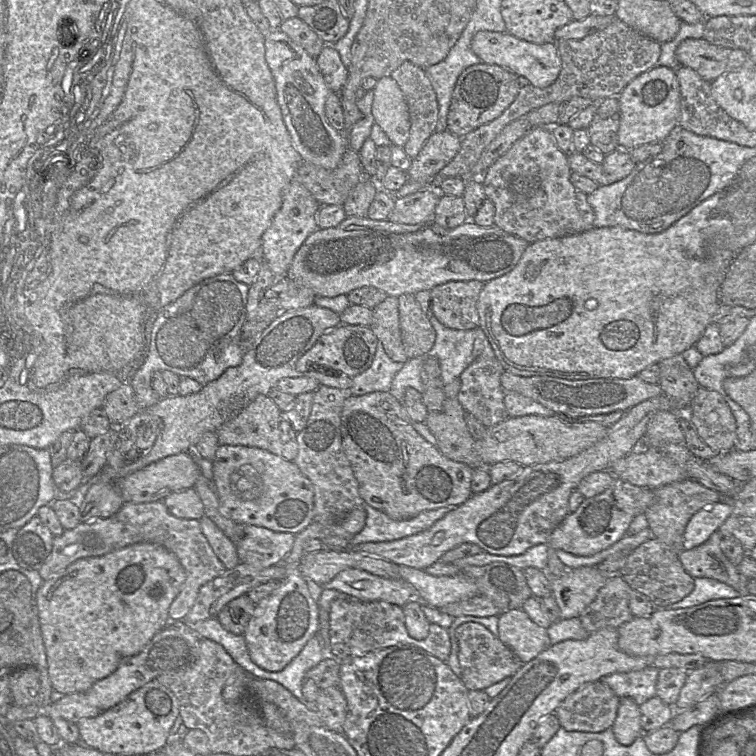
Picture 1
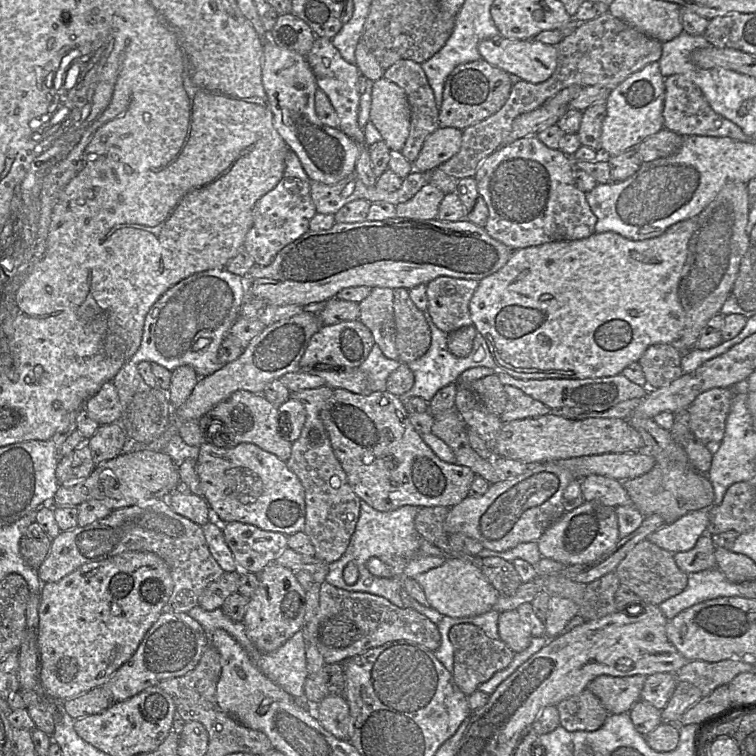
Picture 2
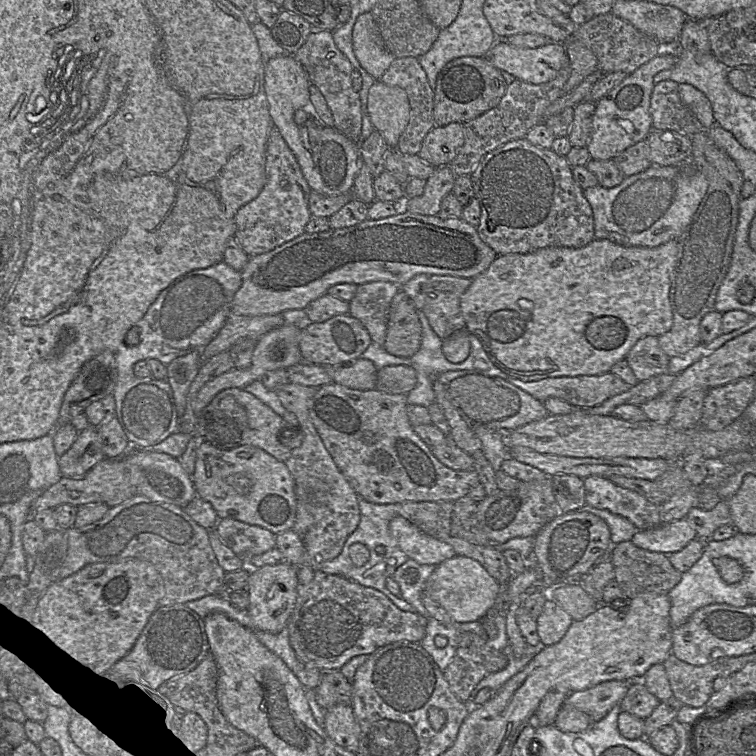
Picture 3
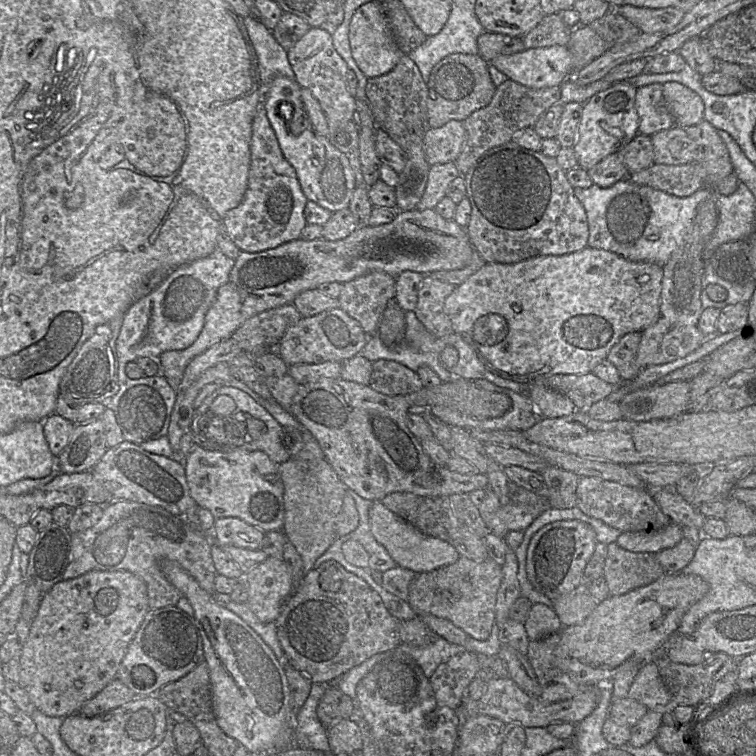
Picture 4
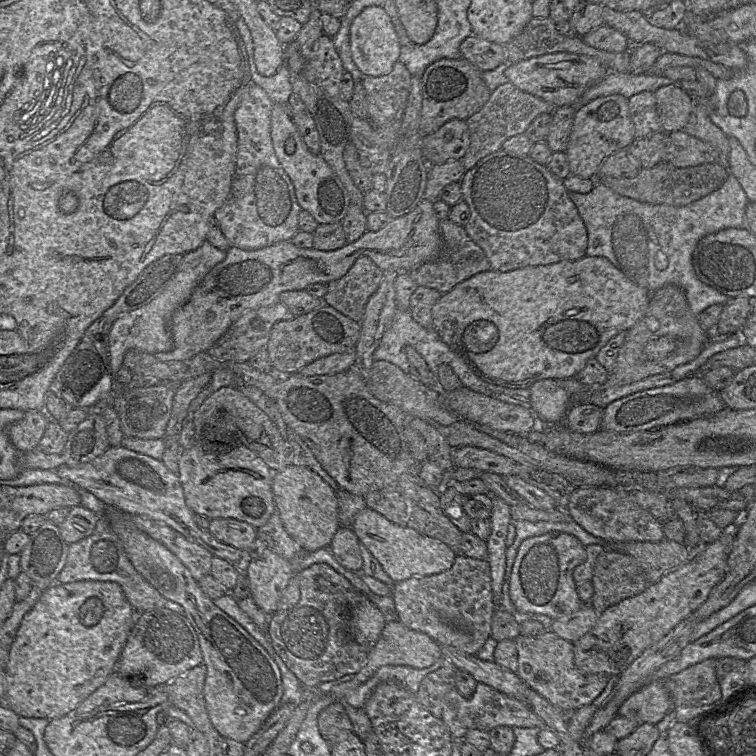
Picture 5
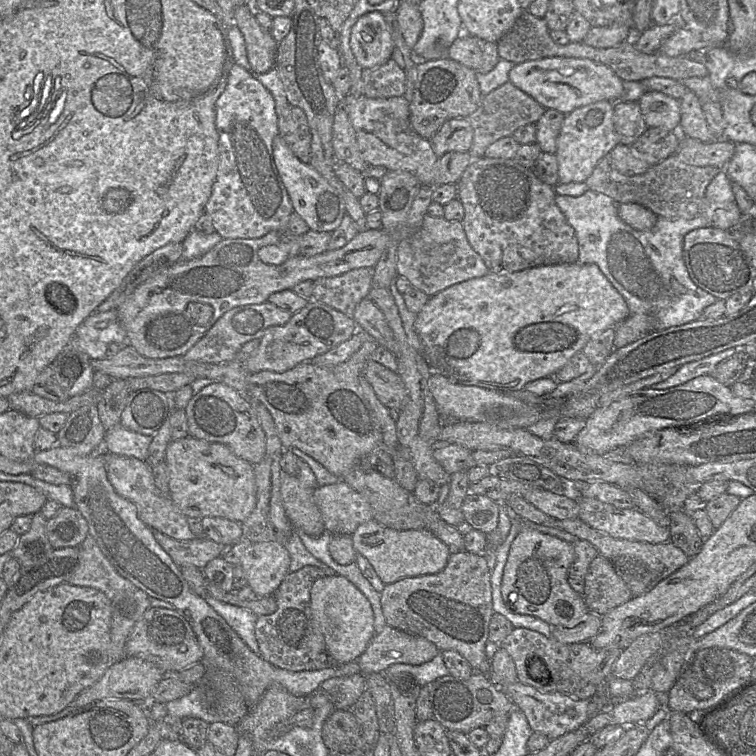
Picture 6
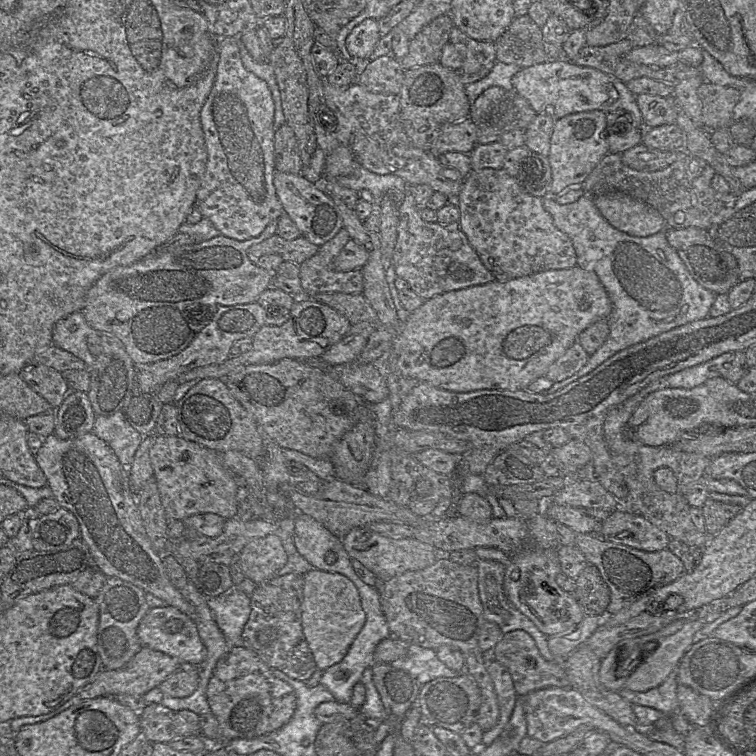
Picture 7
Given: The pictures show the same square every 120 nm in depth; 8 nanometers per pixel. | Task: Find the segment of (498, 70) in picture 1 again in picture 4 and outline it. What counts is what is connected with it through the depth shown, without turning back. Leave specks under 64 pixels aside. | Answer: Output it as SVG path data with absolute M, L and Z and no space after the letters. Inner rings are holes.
M455 53L437 63L427 81L427 128L440 128L451 120L465 121L473 112L492 100L494 85L487 63L479 54Z

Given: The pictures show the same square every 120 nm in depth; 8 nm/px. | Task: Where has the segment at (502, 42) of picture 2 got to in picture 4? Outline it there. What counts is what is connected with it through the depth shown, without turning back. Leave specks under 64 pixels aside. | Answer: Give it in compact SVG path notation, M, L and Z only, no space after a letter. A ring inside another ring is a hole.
M558 45L499 55L489 64L532 89L559 86L573 73L571 53L567 47Z

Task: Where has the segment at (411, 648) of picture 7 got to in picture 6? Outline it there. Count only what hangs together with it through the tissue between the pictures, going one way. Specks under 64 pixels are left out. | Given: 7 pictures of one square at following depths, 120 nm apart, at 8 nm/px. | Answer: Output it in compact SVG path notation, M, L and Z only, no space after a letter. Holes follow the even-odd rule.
M439 653L431 661L424 664L393 664L383 672L383 676L386 679L399 674L409 674L421 688L441 677L448 676L449 672Z

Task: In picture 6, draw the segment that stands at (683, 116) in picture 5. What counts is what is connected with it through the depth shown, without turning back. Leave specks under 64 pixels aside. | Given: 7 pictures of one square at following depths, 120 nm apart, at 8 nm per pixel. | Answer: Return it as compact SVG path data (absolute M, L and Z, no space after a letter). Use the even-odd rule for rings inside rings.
M658 91L645 92L638 101L647 127L679 131L680 101Z

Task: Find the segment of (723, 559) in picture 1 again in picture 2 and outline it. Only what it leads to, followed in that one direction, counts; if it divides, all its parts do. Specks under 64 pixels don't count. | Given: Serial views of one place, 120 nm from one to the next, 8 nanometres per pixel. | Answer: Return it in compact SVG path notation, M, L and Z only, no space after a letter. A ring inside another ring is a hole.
M705 532L692 549L674 553L673 556L677 566L689 574L717 567L715 549L712 535Z

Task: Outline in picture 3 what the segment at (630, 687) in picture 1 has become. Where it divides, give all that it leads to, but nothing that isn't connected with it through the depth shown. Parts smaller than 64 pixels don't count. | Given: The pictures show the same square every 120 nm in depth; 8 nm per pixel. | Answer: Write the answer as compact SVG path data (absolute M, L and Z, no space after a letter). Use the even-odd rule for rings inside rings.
M610 680L583 691L571 692L564 706L575 707L587 713L594 722L603 719L626 696L630 682Z

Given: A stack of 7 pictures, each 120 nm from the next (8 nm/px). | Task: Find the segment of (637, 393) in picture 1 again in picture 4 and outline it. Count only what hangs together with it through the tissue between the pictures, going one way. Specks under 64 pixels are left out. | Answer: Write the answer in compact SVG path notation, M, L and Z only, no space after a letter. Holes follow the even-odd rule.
M592 373L556 374L542 378L538 382L566 395L578 411L585 411L597 401L609 397L616 388Z

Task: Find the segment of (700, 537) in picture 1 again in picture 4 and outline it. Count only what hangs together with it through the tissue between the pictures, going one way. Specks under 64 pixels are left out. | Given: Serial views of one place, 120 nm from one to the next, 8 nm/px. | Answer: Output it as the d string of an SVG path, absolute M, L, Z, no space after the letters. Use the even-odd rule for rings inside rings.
M669 523L663 529L623 532L617 539L617 543L625 550L636 553L658 553L664 549L674 547L683 539L682 527Z

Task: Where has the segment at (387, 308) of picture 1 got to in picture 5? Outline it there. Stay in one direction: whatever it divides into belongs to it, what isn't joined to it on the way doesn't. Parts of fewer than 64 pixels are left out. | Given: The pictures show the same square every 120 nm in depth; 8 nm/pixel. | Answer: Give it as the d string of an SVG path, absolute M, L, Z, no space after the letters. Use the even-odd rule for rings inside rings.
M359 257L348 272L340 279L327 283L327 292L322 298L325 304L332 306L343 315L359 323L364 315L369 298L377 291L382 282L384 271L369 257Z

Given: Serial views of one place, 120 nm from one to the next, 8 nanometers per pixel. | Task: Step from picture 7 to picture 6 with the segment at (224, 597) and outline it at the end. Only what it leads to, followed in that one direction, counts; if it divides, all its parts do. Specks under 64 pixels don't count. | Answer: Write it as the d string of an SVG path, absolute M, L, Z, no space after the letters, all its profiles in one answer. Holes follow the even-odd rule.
M209 596L205 597L205 601L227 622L252 652L260 655L255 637L257 615L248 609L224 603Z

